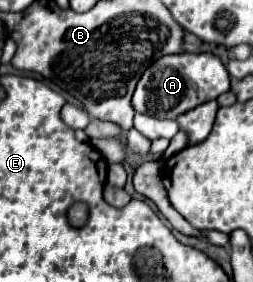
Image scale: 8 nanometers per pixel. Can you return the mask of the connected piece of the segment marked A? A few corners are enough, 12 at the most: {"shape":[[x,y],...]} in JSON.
{"shape":[[212,53],[166,55],[140,77],[132,107],[178,119],[230,89]]}

